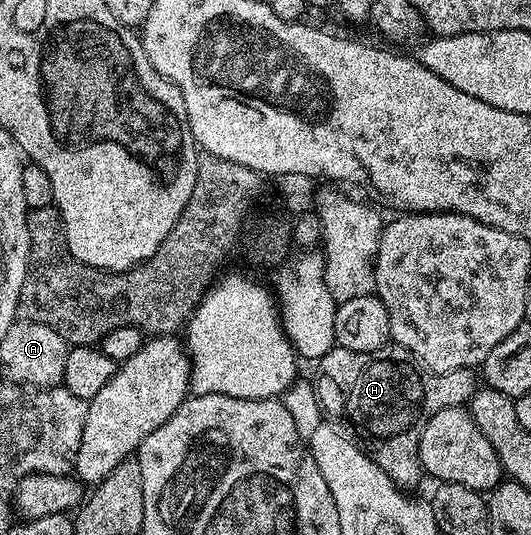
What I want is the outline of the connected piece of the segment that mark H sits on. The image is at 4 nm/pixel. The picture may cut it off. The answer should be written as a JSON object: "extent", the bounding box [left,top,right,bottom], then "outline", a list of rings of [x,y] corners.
{"extent":[315,345,479,489],"outline":[[[335,345],[322,359],[316,360],[315,367],[318,371],[315,390],[322,412],[333,411],[332,418],[341,419],[337,420],[340,426],[364,455],[371,457],[371,461],[375,461],[375,465],[379,465],[379,469],[383,469],[383,473],[391,477],[394,485],[402,489],[413,489],[409,487],[423,479],[419,461],[419,437],[423,429],[427,429],[427,421],[431,421],[431,417],[435,417],[439,409],[468,404],[479,390],[478,376],[472,370],[455,369],[440,373],[426,371],[419,366],[410,351],[396,345],[386,345],[371,353],[355,353],[351,349]]]}

